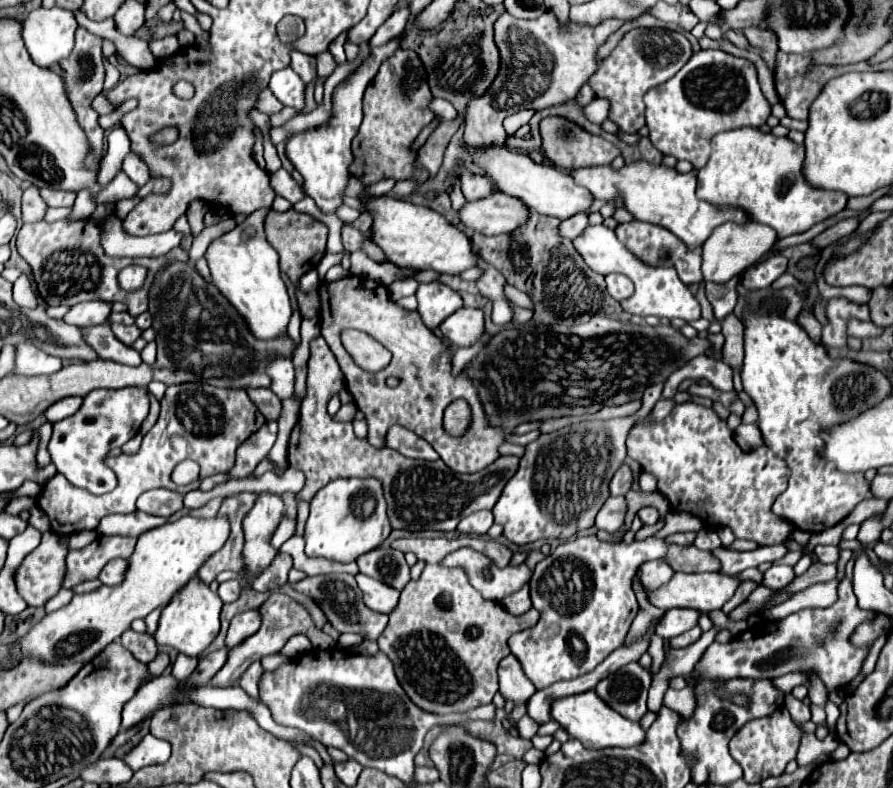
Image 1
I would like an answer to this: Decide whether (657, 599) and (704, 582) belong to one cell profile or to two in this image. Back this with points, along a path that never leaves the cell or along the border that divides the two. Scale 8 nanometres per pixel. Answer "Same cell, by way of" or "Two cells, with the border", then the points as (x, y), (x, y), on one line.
Same cell, by way of (702, 586)

